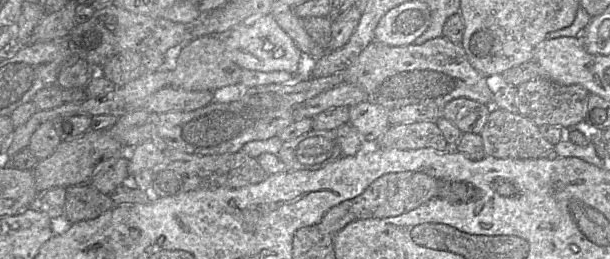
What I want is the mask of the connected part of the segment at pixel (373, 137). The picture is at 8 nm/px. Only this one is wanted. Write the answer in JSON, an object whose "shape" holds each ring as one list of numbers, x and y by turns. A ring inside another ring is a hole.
{"shape":[[362,102,349,107,349,121,363,140,378,141,389,128,389,111,371,102]]}

